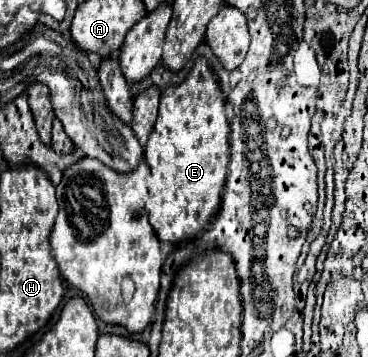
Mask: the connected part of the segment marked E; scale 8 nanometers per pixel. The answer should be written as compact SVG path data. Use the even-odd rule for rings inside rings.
M197 57L195 65L191 67L183 83L167 87L161 95L157 123L145 145L145 161L151 169L149 199L145 209L149 215L149 223L153 225L161 241L181 243L193 239L207 225L211 215L217 213L229 163L229 121L225 117L223 103L225 103L223 91L205 57Z

